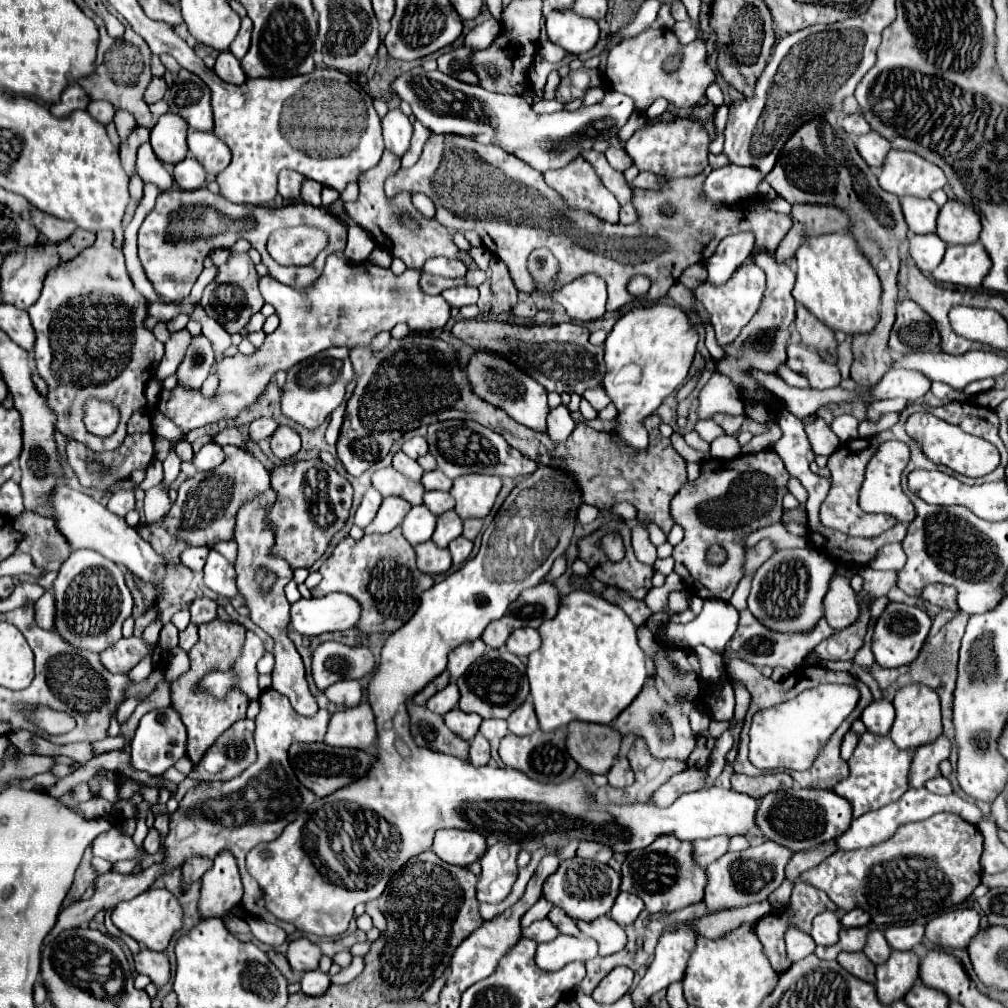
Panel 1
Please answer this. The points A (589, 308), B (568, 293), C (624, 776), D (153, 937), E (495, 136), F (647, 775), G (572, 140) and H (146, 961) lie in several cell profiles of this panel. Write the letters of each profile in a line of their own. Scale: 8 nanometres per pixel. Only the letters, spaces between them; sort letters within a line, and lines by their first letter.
A B
C
D
E G
F
H

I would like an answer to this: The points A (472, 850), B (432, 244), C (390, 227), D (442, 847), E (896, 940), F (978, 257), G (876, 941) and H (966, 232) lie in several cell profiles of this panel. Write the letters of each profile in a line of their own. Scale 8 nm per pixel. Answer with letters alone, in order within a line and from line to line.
A D
B C
E
F
G
H

